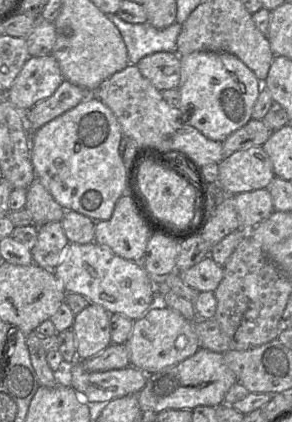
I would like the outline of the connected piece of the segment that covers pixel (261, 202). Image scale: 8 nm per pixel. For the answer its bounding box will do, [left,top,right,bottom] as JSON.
[233,189,274,231]

